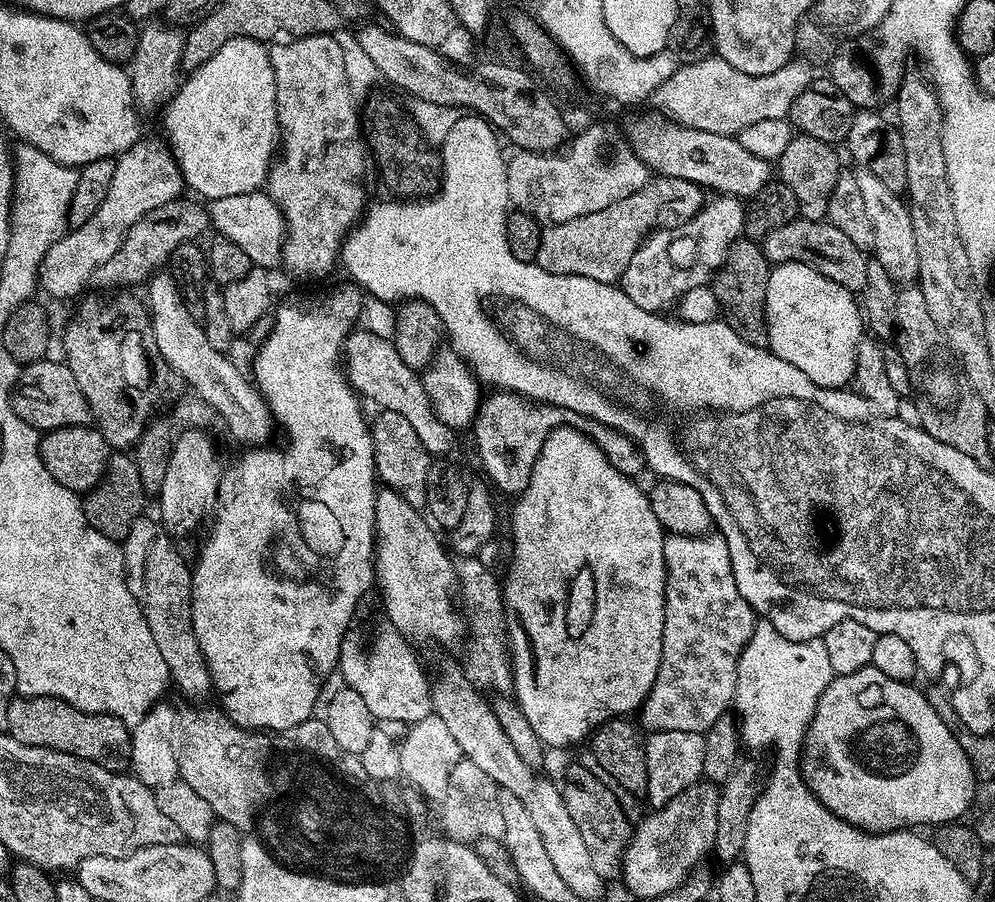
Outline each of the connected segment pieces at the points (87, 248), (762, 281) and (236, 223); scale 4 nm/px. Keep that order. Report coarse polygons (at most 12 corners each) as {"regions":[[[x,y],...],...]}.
{"regions":[[[165,145],[115,157],[102,206],[46,250],[39,287],[79,297],[130,226],[177,199]],[[757,241],[730,246],[710,281],[724,323],[768,348],[772,268]],[[267,191],[210,204],[210,224],[253,265],[280,268],[284,215]]]}

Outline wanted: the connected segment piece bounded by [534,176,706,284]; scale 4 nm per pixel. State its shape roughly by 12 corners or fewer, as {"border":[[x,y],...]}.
{"border":[[656,176],[606,210],[547,225],[534,263],[616,284],[641,240],[700,211]]}

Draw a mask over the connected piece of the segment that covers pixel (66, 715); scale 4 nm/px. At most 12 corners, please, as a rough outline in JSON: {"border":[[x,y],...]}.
{"border":[[17,695],[8,735],[123,773],[132,733],[117,716]]}

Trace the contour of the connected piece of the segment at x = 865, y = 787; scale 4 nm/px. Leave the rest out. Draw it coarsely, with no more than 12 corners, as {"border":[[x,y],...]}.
{"border":[[833,675],[800,774],[866,832],[959,821],[976,775],[911,683]]}

